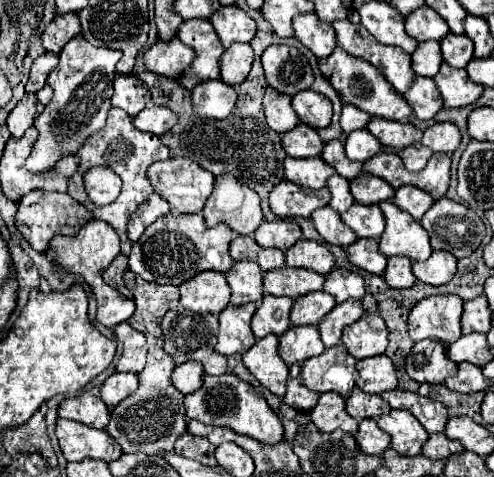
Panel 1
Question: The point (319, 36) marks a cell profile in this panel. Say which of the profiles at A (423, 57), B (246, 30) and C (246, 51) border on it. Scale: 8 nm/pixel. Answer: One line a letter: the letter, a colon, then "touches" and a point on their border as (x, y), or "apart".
A: apart
B: apart
C: apart

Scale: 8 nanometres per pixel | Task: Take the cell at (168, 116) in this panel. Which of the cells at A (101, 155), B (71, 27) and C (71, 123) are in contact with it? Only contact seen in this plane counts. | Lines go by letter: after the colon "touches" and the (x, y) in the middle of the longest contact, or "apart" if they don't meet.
A: touches (144, 131)
B: apart
C: apart

